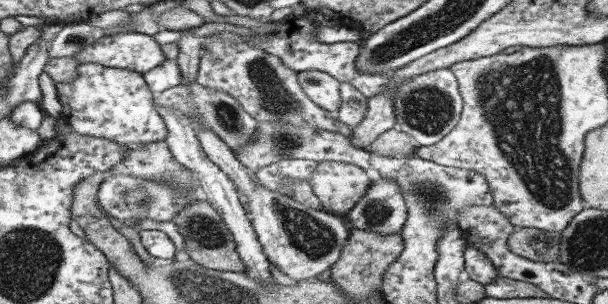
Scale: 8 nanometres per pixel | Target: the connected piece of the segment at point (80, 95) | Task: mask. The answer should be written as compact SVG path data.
M85 63L77 67L77 78L68 83L54 82L62 106L61 118L74 131L112 139L127 147L165 141L167 127L153 103L155 93L146 85L143 74L117 67Z

